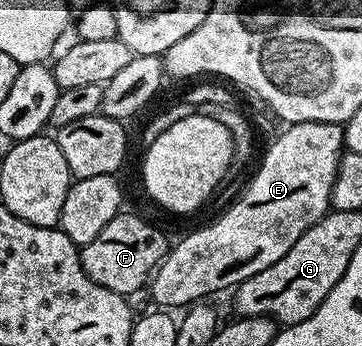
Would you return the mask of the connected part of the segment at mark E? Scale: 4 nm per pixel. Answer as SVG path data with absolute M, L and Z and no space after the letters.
M292 123L285 130L267 149L246 192L244 187L241 194L229 204L231 207L215 223L188 232L175 247L173 244L167 250L165 259L155 269L148 284L148 292L158 302L155 304L159 308L182 309L189 304L209 300L213 291L222 291L225 287L233 289L248 277L256 277L260 269L276 265L276 261L280 261L280 257L284 257L284 253L288 253L296 241L300 241L302 234L331 210L332 185L344 154L343 128L337 123Z

